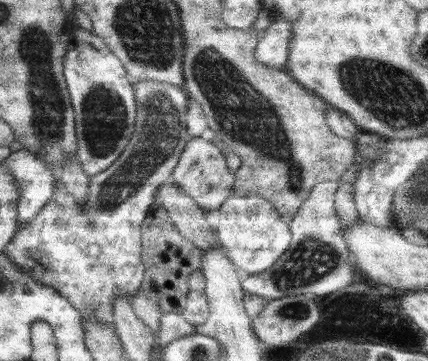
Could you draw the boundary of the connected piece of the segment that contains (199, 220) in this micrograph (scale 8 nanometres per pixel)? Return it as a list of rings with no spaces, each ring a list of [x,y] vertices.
[[[164,184],[156,197],[156,205],[161,206],[172,220],[178,232],[200,251],[222,251],[224,246],[218,241],[216,230],[208,223],[206,212],[190,197],[186,197],[176,185]]]

